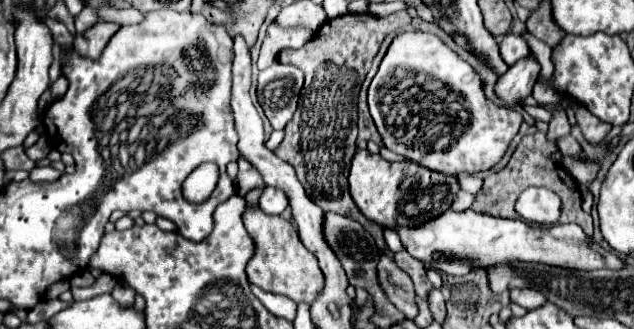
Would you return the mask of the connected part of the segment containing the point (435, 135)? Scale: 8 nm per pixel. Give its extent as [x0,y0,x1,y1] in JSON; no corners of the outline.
[369,34,523,174]

